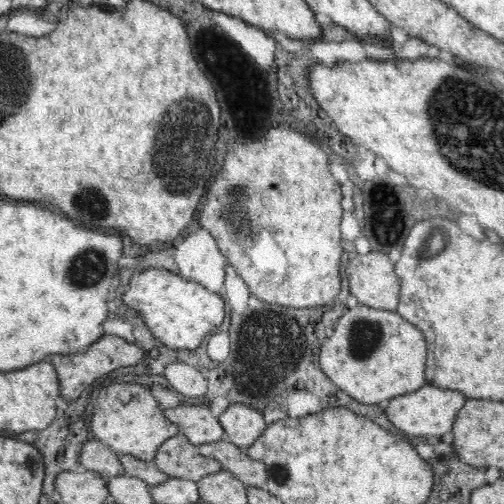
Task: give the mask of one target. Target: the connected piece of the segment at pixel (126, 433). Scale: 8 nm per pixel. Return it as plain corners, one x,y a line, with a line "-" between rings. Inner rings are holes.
114,383
104,387
96,400
98,405
93,410
91,430
96,440
102,441
118,454
153,461
164,441
180,433
180,428
166,418
148,386

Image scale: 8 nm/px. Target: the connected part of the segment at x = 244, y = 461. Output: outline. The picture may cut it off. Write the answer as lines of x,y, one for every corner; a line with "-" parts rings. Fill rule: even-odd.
224,438
198,446
198,453
220,462
223,471
230,472
247,487
267,489
267,467
247,456
245,448
238,447

